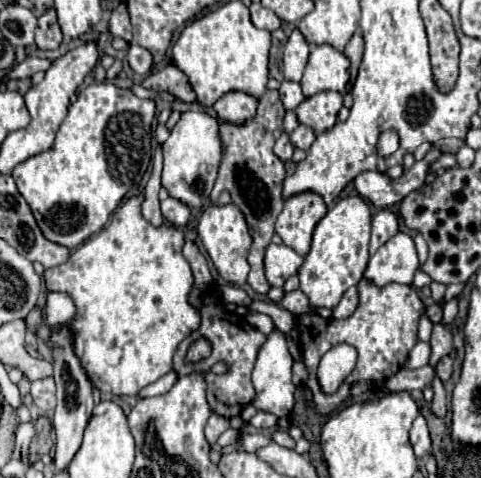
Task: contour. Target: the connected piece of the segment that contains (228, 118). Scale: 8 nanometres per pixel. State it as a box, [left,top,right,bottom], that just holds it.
[215,93,257,123]

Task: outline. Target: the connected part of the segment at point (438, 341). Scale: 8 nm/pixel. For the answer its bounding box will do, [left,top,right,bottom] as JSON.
[429,323,453,367]

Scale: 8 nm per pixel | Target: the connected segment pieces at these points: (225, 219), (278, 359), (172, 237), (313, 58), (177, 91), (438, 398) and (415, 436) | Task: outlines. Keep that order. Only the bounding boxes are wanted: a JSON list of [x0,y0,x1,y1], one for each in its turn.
[[197,205,251,285],[251,331,295,417],[45,195,199,395],[301,45,349,97],[143,65,195,105],[431,377,447,417],[411,415,431,457]]

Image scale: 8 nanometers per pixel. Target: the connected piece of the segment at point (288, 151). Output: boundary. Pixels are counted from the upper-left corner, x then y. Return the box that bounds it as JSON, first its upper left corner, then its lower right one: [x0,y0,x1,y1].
[275,133,295,161]

